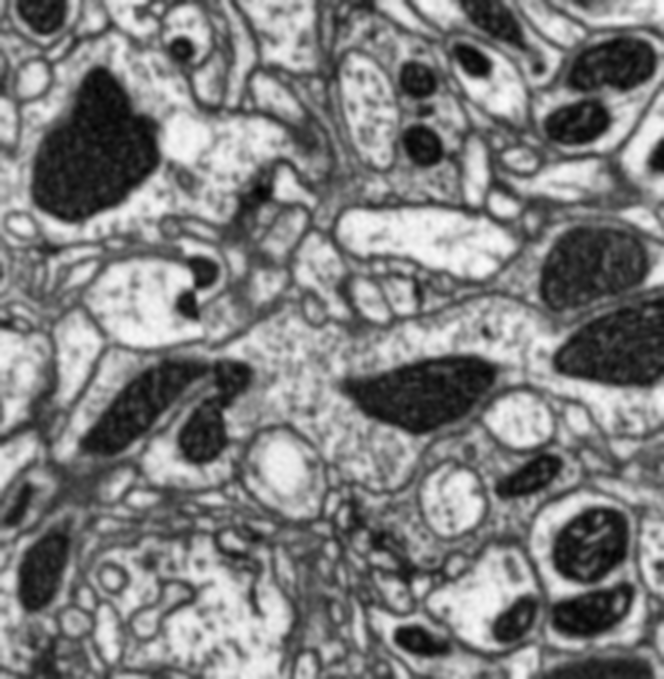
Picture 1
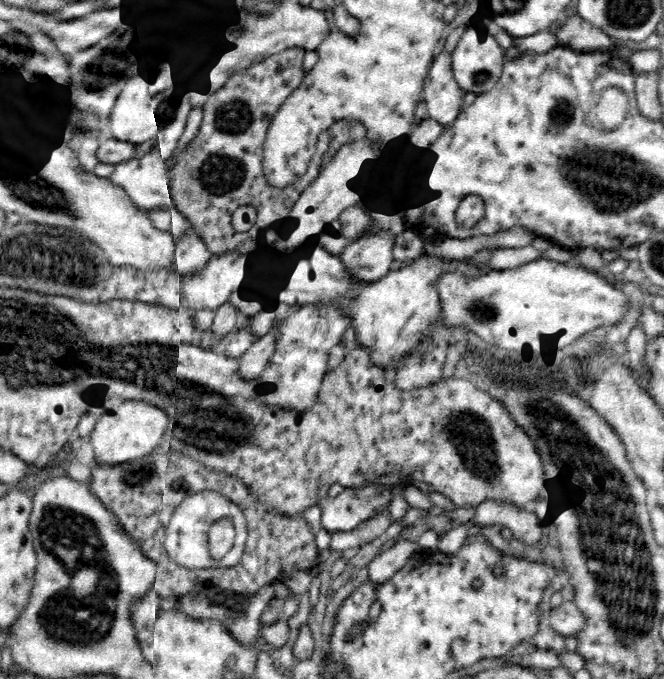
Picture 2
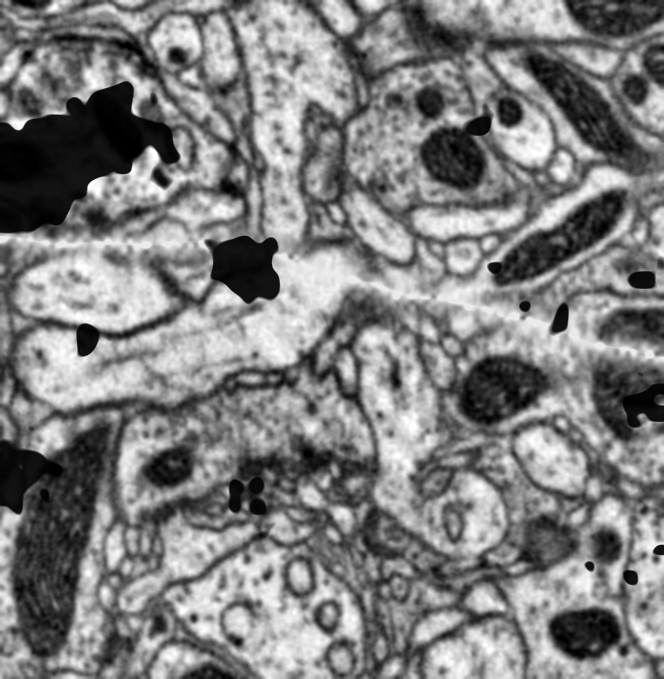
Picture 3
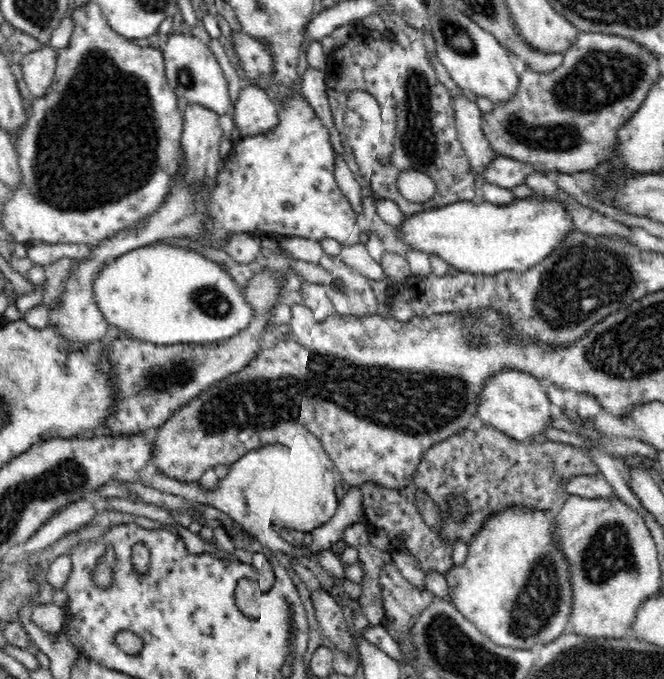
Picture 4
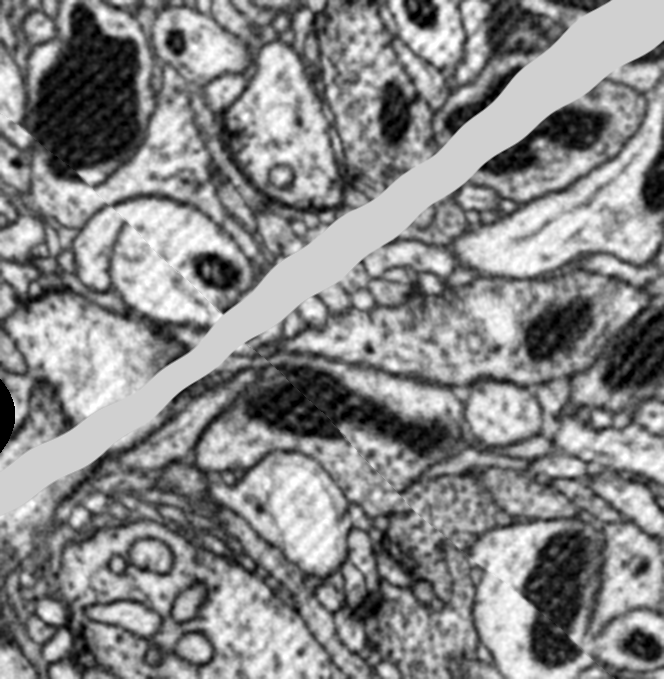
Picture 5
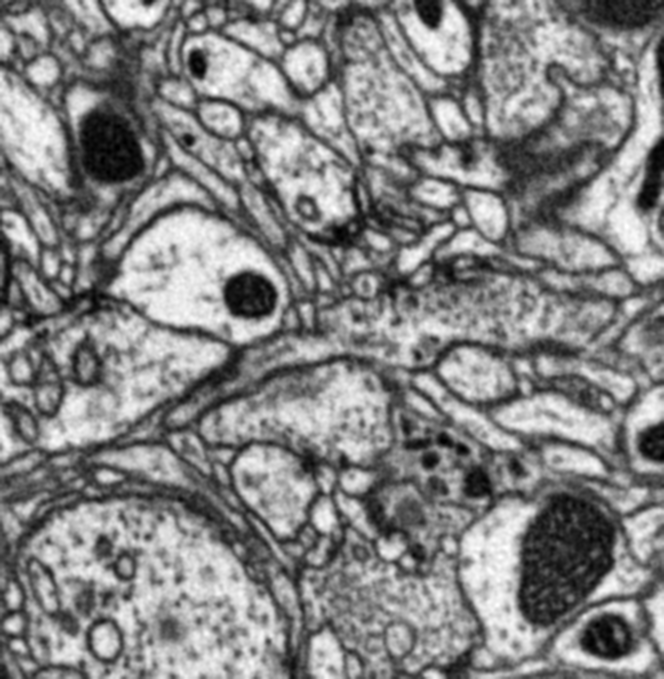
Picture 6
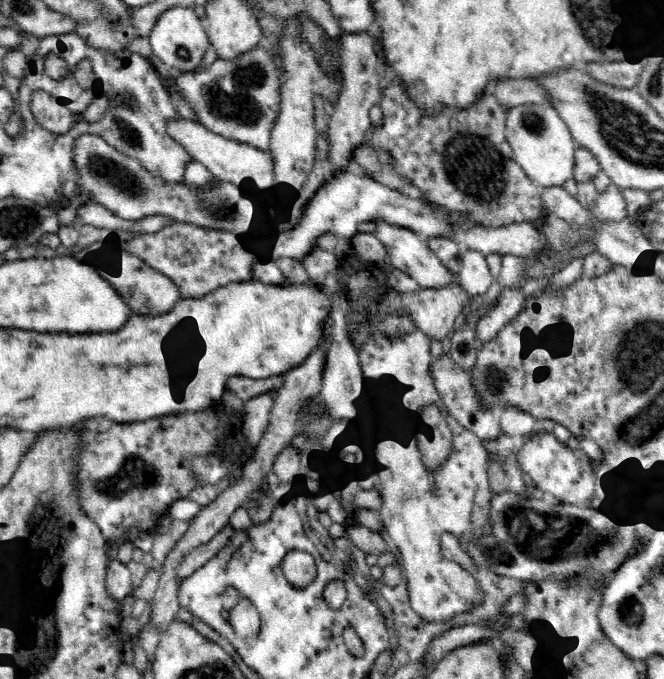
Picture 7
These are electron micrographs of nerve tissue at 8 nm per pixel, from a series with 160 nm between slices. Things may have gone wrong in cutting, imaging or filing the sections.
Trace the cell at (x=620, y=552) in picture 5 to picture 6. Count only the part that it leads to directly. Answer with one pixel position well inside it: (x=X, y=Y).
(x=640, y=529)

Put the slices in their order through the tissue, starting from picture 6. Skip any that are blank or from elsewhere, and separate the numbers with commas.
6, 5, 4, 1, 2, 3, 7

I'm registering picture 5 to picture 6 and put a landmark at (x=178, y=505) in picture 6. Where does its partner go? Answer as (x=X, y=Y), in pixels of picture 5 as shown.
(x=198, y=528)

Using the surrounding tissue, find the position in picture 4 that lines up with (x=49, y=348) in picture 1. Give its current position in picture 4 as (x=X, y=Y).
(x=42, y=345)

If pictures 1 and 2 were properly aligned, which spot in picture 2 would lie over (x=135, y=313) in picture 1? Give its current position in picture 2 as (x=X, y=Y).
(x=533, y=313)

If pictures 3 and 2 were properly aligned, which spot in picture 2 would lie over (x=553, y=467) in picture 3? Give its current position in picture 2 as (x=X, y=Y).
(x=116, y=450)

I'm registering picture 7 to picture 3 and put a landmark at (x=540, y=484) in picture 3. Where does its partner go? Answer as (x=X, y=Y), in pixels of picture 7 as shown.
(x=533, y=483)

